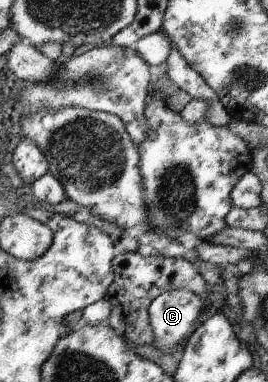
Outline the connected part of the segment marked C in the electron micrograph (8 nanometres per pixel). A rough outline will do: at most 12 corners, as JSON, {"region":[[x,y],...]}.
{"region":[[185,289],[150,304],[153,346],[179,355],[204,300]]}

